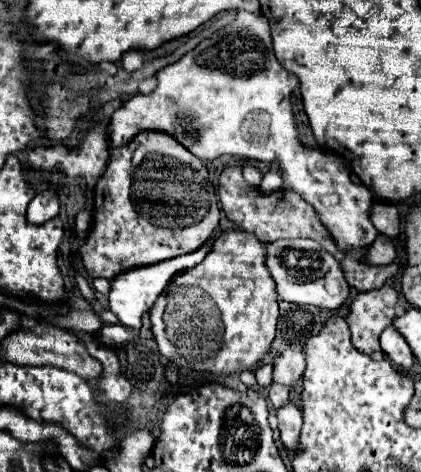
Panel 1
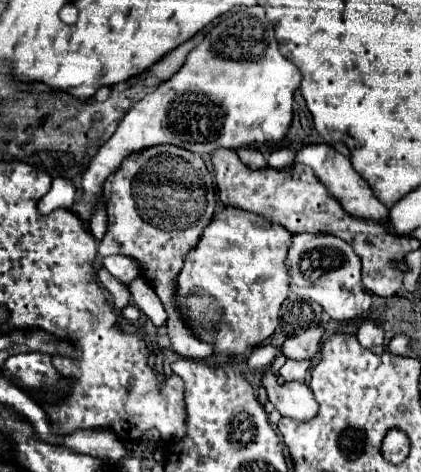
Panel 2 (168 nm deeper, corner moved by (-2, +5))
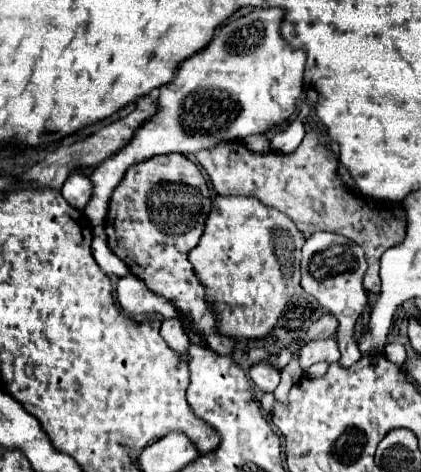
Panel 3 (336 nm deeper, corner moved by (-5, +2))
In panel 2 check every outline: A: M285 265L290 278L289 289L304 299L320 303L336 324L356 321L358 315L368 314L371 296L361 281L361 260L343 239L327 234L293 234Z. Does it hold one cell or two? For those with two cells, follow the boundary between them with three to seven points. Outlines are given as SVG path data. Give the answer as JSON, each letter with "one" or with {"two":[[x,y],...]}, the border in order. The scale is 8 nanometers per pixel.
{"A":"one"}

